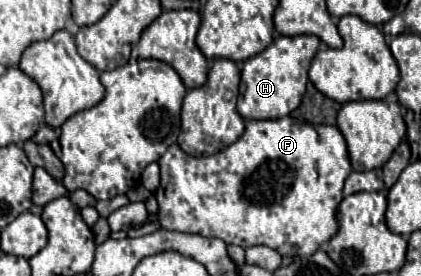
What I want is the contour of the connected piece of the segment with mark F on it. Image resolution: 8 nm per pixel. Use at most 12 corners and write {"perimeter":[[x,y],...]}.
{"perimeter":[[336,126],[172,144],[162,228],[312,256],[352,172]]}

